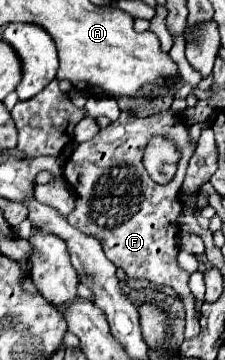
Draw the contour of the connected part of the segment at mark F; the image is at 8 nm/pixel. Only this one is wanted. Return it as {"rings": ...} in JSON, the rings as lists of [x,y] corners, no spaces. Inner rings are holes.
{"rings":[[[123,111],[117,121],[113,121],[109,127],[103,127],[91,141],[81,143],[67,159],[63,171],[75,193],[75,209],[69,213],[71,225],[75,225],[81,233],[95,237],[101,243],[105,257],[115,267],[123,269],[127,277],[143,277],[151,283],[173,287],[183,297],[187,309],[187,339],[199,335],[201,329],[195,315],[195,299],[187,285],[189,273],[177,263],[177,217],[183,209],[183,205],[179,203],[179,191],[187,171],[187,167],[183,167],[183,161],[189,161],[193,157],[195,147],[197,143],[191,141],[189,129],[173,111],[163,111],[145,119],[133,117],[131,113]],[[155,135],[173,139],[183,153],[179,171],[169,185],[151,181],[141,161],[149,139]]]}

